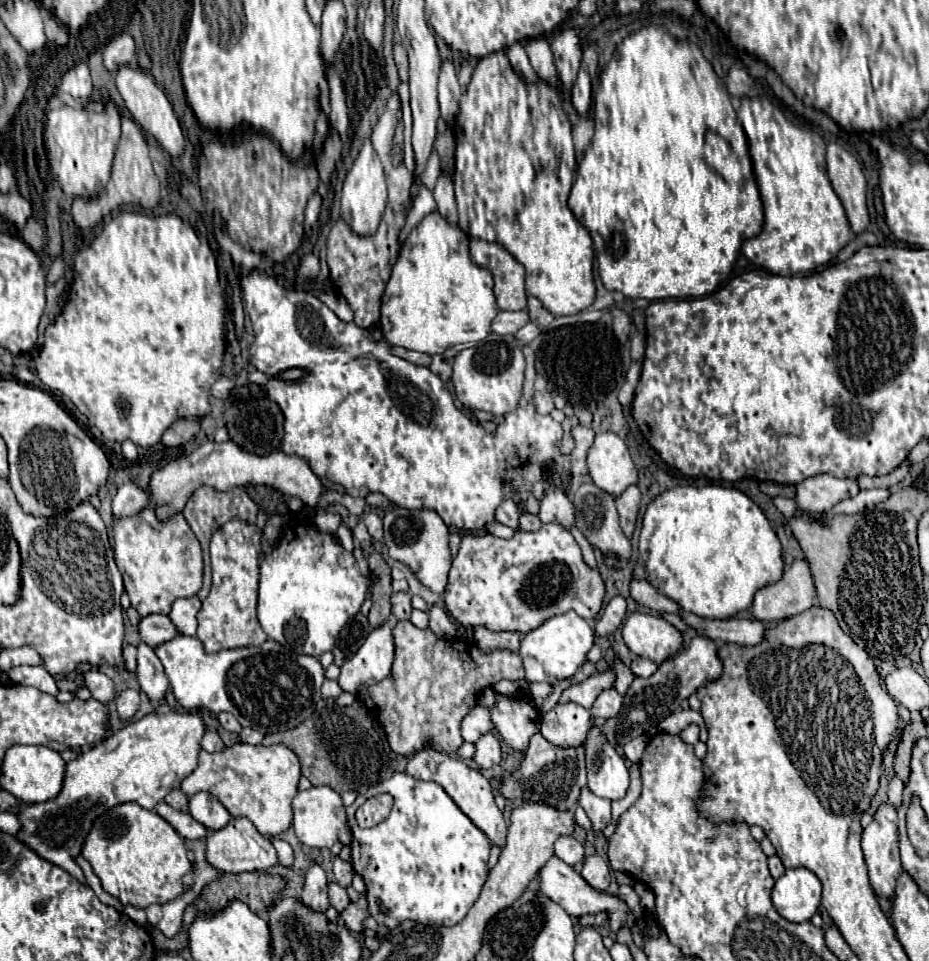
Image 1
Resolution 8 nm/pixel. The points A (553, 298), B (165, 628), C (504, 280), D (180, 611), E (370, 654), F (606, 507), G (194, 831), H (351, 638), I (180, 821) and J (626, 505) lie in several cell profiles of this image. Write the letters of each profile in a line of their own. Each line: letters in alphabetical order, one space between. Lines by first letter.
A
B
C
D
E
F
G I
H
J

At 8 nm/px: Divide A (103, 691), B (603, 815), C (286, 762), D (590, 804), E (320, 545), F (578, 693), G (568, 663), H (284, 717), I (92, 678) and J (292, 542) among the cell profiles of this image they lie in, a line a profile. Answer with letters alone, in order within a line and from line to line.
A I
B D
C
E J
F
G
H

